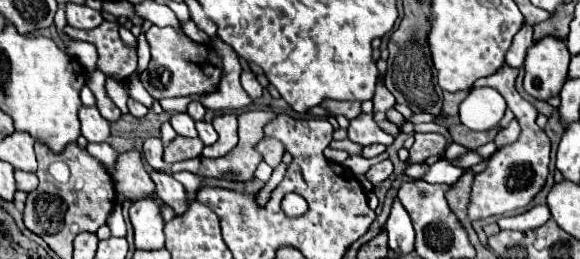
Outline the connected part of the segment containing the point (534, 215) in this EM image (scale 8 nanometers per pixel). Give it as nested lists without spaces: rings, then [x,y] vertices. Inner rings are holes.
[[[539,204],[517,216],[501,216],[497,224],[501,230],[533,230],[545,224],[549,218],[551,218],[549,208],[545,204]]]

